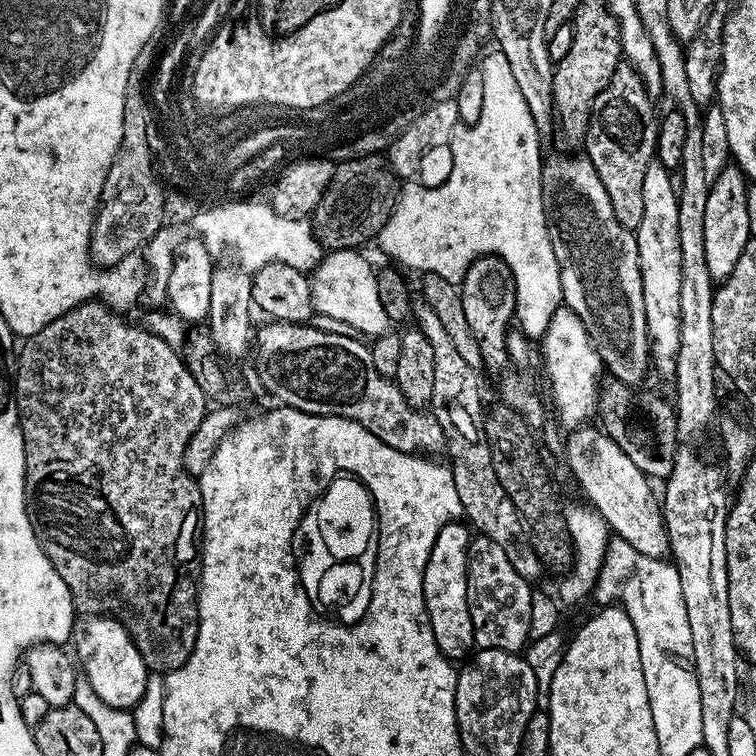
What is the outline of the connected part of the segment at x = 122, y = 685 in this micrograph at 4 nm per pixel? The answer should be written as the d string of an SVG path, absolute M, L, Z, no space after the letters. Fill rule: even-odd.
M111 614L84 616L81 621L74 628L74 656L83 679L90 682L94 693L109 706L127 710L135 708L150 675L142 654L138 654L138 646L134 646L123 624Z

